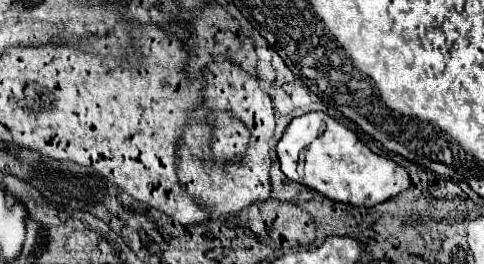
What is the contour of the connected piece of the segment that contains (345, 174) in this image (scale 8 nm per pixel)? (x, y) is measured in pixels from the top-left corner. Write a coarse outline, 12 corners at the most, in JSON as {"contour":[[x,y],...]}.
{"contour":[[321,111],[295,117],[277,143],[287,179],[373,207],[411,187]]}

